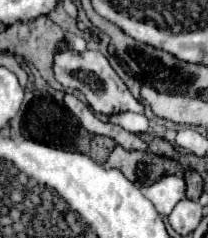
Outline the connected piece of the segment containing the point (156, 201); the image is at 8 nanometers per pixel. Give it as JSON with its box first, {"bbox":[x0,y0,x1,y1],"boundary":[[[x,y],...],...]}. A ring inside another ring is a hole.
{"bbox":[145,175,185,217],"boundary":[[[177,175],[161,177],[161,181],[145,189],[145,197],[155,205],[159,215],[167,217],[177,205],[177,201],[185,199],[185,181]]]}

